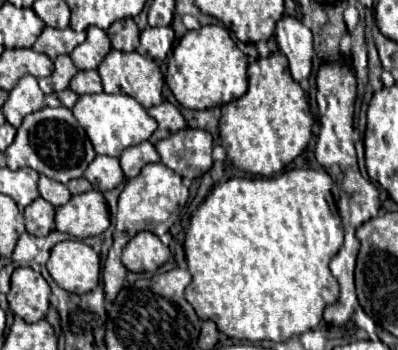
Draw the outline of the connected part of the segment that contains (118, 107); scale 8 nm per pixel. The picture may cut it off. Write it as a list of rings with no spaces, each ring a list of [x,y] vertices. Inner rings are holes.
[[[84,94],[72,108],[72,114],[86,130],[96,154],[106,154],[118,158],[126,148],[146,142],[156,130],[156,120],[148,116],[140,102],[128,94]]]

